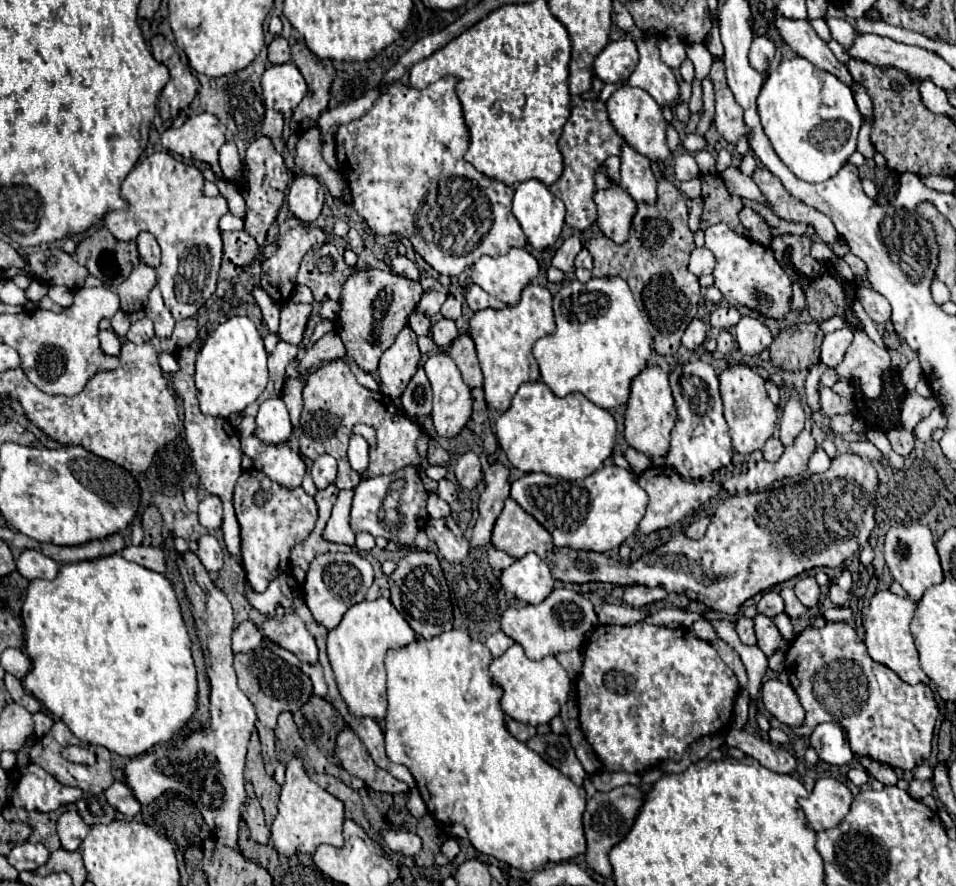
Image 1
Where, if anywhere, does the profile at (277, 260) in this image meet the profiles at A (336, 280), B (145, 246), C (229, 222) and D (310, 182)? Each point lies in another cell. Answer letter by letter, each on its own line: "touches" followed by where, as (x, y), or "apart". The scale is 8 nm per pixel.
A: touches (303, 257)
B: apart
C: apart
D: touches (303, 221)

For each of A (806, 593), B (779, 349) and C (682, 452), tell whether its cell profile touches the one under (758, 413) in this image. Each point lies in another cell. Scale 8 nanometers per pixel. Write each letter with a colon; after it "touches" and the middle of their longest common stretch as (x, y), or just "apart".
A: apart
B: apart
C: touches (723, 414)

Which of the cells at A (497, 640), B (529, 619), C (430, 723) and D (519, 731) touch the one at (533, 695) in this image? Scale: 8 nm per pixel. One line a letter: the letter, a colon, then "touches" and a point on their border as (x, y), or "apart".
A: touches (505, 651)
B: touches (527, 655)
C: touches (498, 685)
D: touches (519, 721)

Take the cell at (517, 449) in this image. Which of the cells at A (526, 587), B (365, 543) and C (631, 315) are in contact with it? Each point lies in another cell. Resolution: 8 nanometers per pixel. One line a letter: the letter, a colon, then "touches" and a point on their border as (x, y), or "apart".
A: apart
B: apart
C: touches (572, 393)

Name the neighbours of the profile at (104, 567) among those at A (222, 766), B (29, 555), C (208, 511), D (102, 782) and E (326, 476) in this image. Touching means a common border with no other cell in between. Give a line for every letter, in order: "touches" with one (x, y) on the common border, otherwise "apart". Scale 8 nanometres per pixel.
A: touches (156, 745)
B: touches (46, 578)
C: apart
D: touches (70, 730)
E: apart

